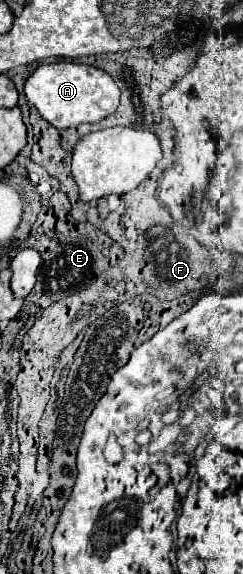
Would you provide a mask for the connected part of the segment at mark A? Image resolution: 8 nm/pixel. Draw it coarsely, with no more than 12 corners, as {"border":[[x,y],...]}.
{"border":[[76,62],[38,66],[24,92],[60,130],[118,108],[104,70]]}

